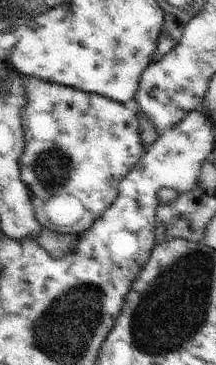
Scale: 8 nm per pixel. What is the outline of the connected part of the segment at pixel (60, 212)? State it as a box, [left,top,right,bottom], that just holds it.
[21,76,149,234]

